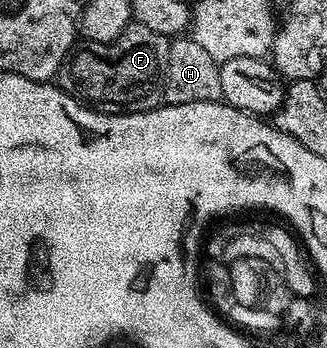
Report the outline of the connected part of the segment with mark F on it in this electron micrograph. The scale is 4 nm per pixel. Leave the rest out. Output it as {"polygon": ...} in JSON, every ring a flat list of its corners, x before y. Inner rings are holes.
{"polygon":[[136,22,115,38,115,42,81,42,63,58,61,69,57,71,55,83,69,96,80,97,86,105,99,106,100,111,116,114,118,112,150,112,162,103,165,95,165,67,169,53,169,40]]}

